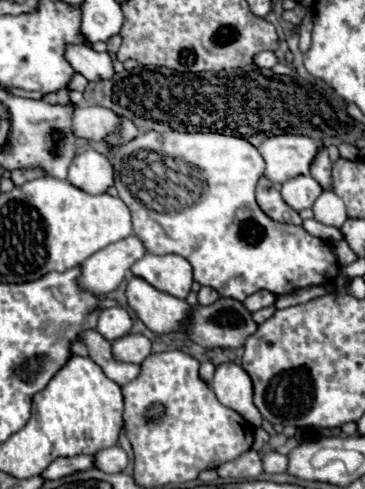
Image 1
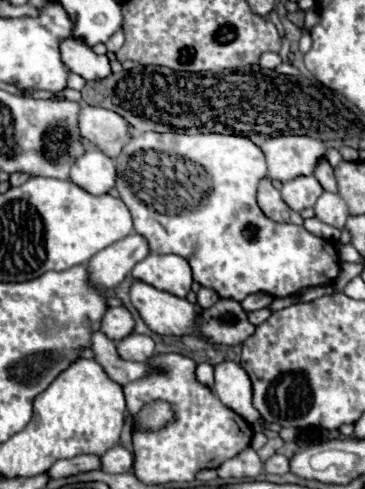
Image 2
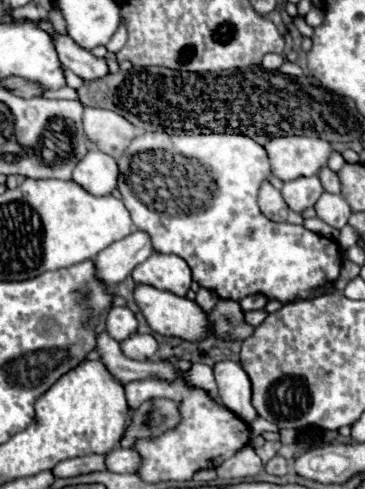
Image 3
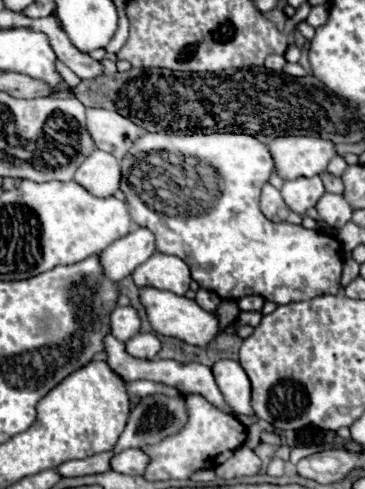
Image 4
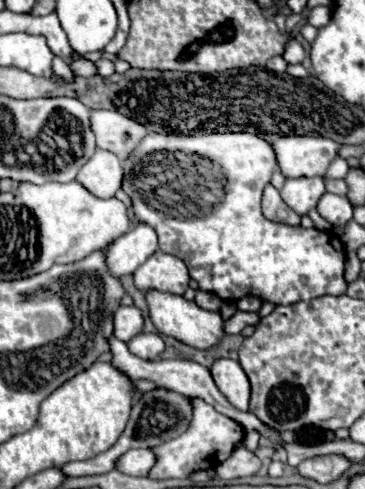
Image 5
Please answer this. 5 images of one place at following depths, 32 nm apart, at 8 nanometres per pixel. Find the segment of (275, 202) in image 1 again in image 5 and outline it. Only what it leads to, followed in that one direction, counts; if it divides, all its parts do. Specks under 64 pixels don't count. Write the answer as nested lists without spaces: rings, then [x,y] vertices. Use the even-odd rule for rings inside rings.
[[[268,184],[264,188],[262,214],[272,222],[282,222],[282,224],[290,224],[290,226],[298,226],[300,224],[300,216],[284,204],[284,200],[280,198],[278,190],[272,184]]]

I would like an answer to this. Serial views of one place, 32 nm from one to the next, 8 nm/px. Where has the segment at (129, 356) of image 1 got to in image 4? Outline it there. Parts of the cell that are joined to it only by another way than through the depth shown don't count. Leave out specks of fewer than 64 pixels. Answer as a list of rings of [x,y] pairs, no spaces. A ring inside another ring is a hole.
[[[136,334],[132,340],[126,342],[126,348],[128,348],[128,354],[136,358],[152,360],[162,350],[162,342],[158,340],[156,334]]]

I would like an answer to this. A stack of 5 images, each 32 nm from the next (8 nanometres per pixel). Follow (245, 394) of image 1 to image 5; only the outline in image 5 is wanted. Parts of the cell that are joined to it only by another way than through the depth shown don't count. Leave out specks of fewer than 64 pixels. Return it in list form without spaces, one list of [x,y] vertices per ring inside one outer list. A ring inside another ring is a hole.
[[[222,358],[212,364],[210,372],[218,390],[228,398],[228,402],[238,410],[248,410],[250,382],[240,364],[236,360]]]

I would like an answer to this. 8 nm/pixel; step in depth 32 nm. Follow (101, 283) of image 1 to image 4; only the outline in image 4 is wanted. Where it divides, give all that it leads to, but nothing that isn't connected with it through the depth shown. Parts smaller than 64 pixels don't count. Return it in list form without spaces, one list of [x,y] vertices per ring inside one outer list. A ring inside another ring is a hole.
[[[138,226],[130,234],[112,242],[102,252],[102,266],[108,278],[122,280],[132,274],[142,262],[146,262],[156,250],[156,238],[148,228]]]

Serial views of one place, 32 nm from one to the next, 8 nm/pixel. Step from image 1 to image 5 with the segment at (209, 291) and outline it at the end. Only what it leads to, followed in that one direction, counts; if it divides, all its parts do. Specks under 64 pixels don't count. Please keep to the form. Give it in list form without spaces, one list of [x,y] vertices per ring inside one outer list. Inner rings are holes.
[[[198,290],[196,292],[196,300],[194,300],[200,308],[204,308],[204,310],[220,310],[220,306],[222,306],[222,300],[216,296],[216,294],[212,294],[212,292],[202,292],[202,290]]]

